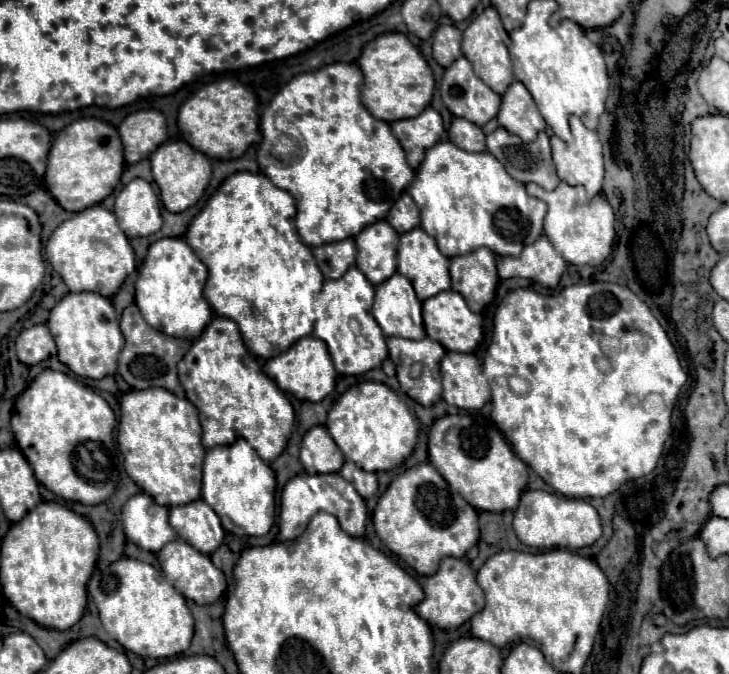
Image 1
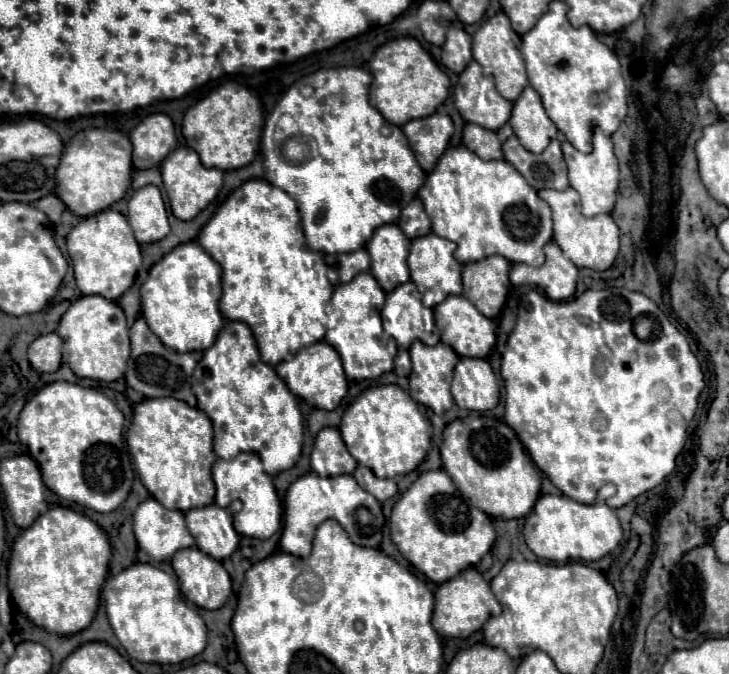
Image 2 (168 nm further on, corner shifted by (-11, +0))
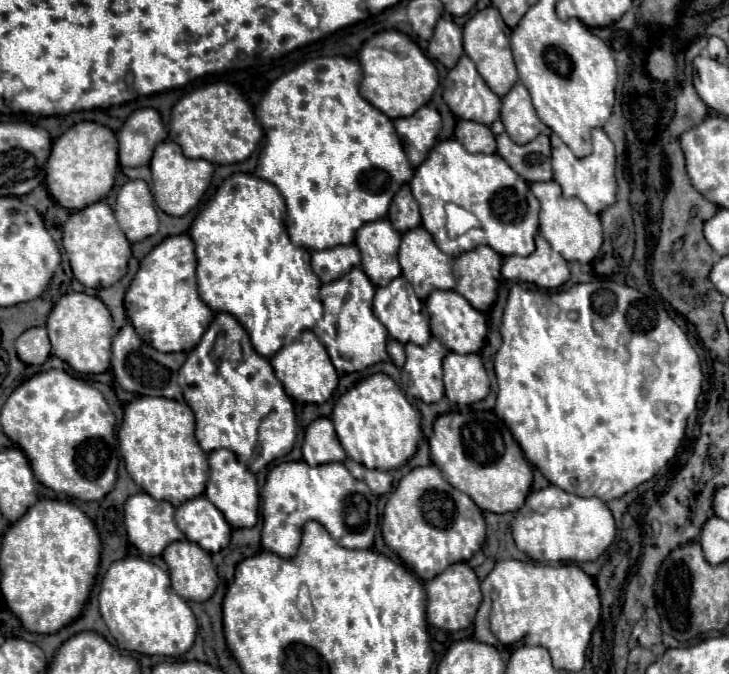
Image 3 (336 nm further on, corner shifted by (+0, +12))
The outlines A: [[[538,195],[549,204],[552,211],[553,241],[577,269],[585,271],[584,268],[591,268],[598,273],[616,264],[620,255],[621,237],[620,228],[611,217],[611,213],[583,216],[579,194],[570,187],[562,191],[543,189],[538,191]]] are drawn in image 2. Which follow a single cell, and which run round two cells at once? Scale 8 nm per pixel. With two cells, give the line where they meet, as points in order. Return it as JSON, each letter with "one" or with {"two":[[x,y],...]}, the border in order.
{"A":"one"}

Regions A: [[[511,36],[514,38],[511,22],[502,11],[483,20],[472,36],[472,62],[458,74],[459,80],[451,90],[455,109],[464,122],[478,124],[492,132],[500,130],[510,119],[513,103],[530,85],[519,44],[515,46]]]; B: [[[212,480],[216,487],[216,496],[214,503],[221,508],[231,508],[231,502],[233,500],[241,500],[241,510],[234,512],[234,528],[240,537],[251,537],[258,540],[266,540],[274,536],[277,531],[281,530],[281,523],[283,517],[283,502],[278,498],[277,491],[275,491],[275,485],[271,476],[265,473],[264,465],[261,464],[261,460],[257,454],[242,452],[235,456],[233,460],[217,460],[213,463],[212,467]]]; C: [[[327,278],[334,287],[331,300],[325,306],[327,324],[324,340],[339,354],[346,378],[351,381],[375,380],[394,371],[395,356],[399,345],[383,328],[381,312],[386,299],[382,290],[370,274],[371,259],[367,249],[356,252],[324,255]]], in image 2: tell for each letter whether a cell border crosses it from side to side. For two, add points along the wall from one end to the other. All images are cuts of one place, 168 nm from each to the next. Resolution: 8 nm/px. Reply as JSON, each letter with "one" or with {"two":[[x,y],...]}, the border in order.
{"A":{"two":[[472,59],[480,66],[482,73],[493,81],[497,90],[512,103]]},"B":"one","C":{"two":[[369,271],[360,271],[348,281],[334,287]]}}

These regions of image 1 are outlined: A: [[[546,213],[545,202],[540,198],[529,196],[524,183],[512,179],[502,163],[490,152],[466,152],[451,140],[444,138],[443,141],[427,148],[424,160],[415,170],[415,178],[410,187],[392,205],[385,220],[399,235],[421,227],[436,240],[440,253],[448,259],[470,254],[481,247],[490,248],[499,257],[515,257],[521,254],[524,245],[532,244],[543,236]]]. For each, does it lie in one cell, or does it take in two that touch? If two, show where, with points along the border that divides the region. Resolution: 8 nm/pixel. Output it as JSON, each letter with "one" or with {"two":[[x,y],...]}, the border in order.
{"A":{"two":[[407,191],[419,210],[421,226]]}}

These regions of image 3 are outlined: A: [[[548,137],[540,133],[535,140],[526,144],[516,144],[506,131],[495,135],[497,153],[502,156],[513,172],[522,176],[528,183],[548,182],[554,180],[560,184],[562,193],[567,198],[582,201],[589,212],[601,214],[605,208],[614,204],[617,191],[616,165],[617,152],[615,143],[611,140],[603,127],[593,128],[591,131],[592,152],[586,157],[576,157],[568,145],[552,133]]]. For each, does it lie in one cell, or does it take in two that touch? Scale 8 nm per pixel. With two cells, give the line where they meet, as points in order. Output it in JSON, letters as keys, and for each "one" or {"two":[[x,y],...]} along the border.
{"A":{"two":[[549,137],[550,163],[553,178]]}}

